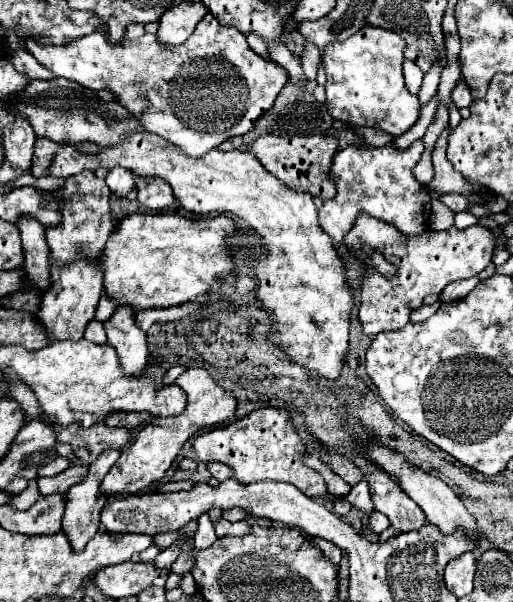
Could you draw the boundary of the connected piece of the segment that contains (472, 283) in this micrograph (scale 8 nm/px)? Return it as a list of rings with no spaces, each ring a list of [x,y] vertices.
[[[469,278],[469,280],[465,280],[465,282],[453,282],[453,284],[449,284],[449,286],[441,292],[441,300],[443,300],[443,302],[461,300],[461,298],[465,298],[477,284],[479,284],[479,278]]]

